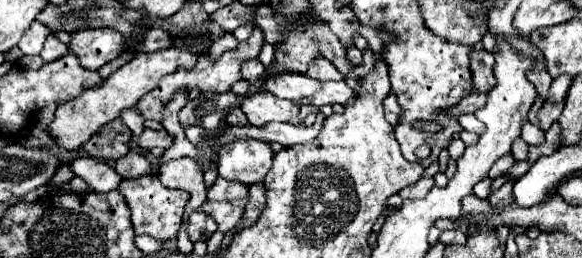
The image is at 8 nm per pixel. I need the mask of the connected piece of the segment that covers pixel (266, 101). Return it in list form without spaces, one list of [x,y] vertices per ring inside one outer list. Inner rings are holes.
[[[259,91],[241,103],[243,113],[249,123],[255,127],[263,127],[271,121],[291,121],[299,117],[299,105],[289,99],[279,99],[269,91]]]

